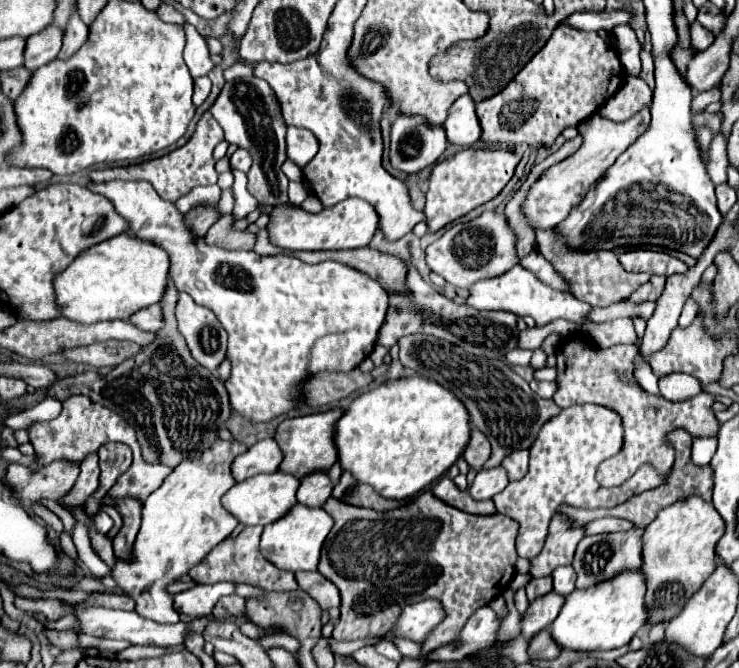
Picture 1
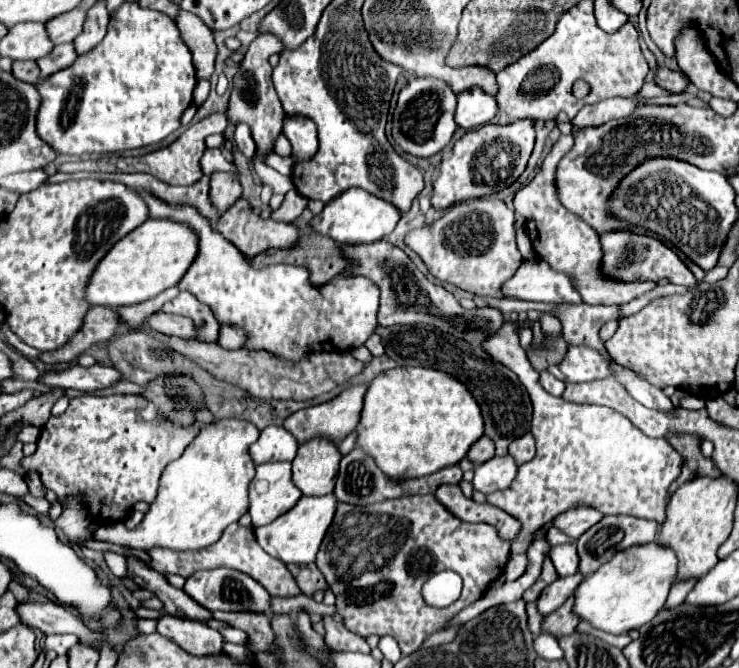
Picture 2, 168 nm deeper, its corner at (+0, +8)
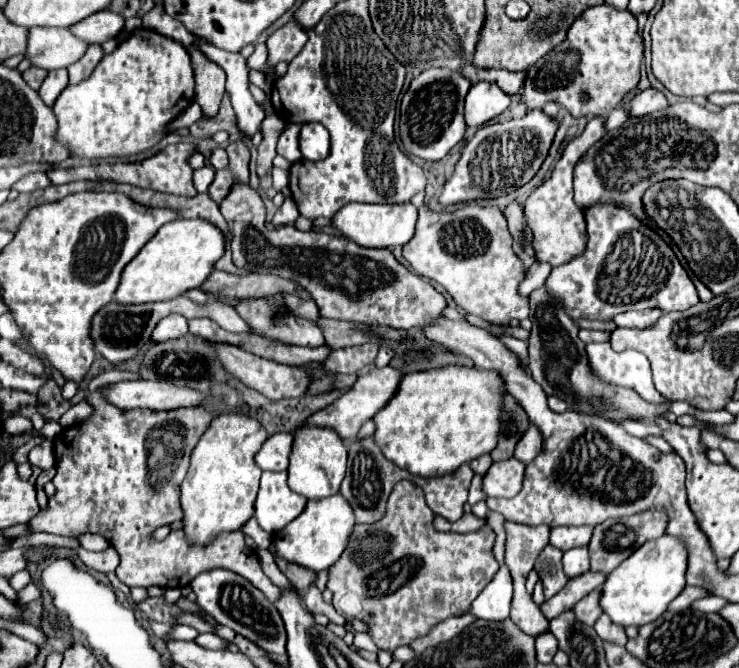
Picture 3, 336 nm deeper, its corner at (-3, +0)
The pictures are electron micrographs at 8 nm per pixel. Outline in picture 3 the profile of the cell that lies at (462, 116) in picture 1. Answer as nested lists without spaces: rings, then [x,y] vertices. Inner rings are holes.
[[[490,82],[474,84],[466,96],[466,106],[464,106],[466,126],[480,128],[492,118],[500,116],[508,106],[510,98],[496,84]]]

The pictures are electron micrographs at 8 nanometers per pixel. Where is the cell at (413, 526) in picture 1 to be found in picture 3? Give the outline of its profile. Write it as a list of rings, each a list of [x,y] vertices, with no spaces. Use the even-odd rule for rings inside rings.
[[[398,482],[396,488],[392,490],[392,496],[390,496],[390,502],[388,502],[388,508],[386,508],[386,514],[376,520],[374,524],[356,524],[354,530],[352,530],[352,536],[348,540],[348,546],[346,550],[342,552],[342,556],[336,560],[336,564],[332,564],[328,568],[328,590],[332,590],[334,594],[334,608],[344,616],[344,618],[358,618],[362,622],[368,624],[368,634],[370,638],[376,642],[376,646],[380,650],[396,650],[398,646],[408,646],[412,644],[416,638],[420,636],[426,636],[438,622],[450,618],[450,616],[462,616],[468,612],[468,608],[472,606],[474,598],[484,590],[484,586],[492,580],[492,576],[498,572],[500,564],[496,562],[494,558],[494,532],[492,528],[482,528],[482,530],[476,530],[476,532],[470,532],[470,534],[456,534],[456,532],[438,532],[434,526],[432,526],[432,518],[434,518],[434,512],[428,508],[426,500],[424,500],[424,492],[414,486],[412,482]]]

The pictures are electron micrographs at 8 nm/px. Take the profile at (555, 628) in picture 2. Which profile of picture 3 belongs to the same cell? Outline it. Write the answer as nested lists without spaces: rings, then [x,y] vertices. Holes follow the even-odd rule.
[[[600,588],[594,590],[594,592],[590,592],[588,596],[584,596],[580,602],[576,602],[574,608],[572,608],[576,620],[580,620],[586,626],[594,626],[594,622],[602,614],[602,608],[600,608],[598,600],[600,600]]]

